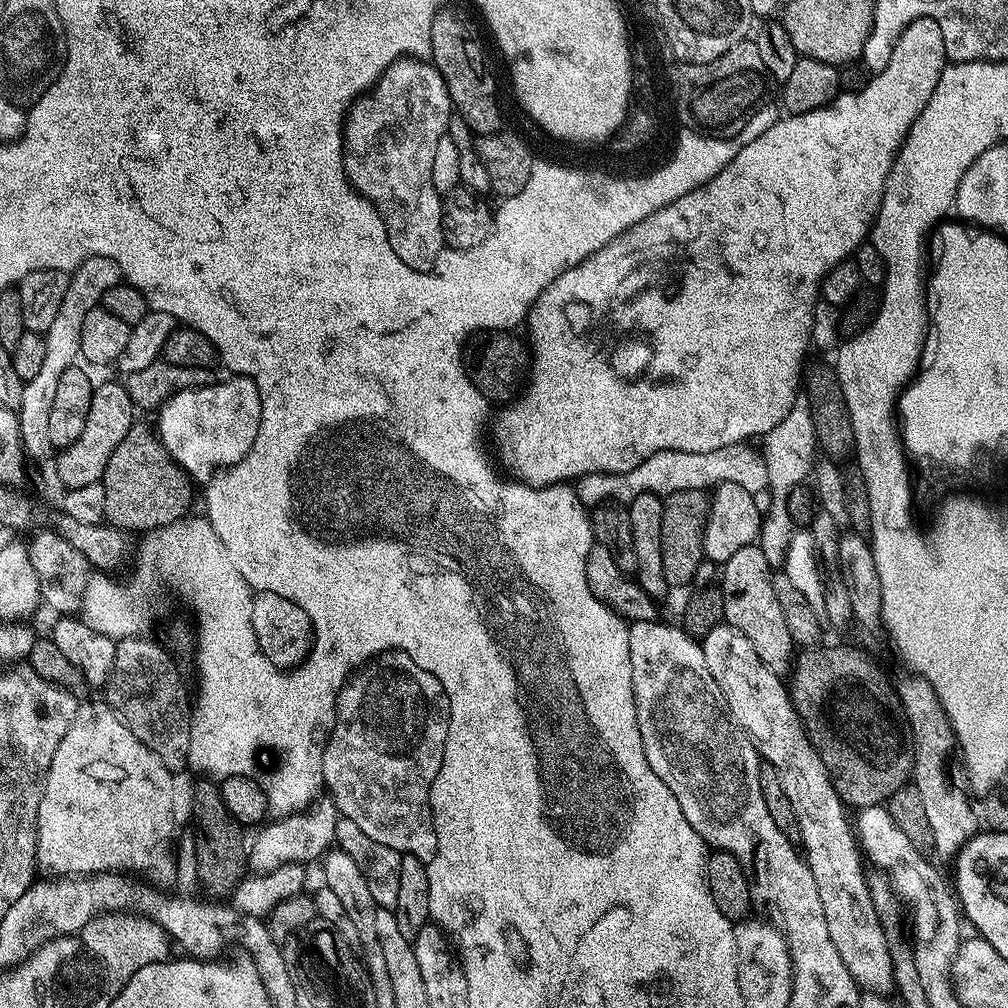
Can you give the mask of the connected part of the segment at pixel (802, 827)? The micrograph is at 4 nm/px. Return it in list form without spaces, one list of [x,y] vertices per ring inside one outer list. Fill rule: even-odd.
[[[727,622],[714,626],[710,634],[702,637],[702,647],[706,658],[706,670],[710,670],[710,678],[718,682],[718,690],[722,690],[728,713],[735,720],[736,727],[745,732],[752,741],[756,751],[760,753],[761,761],[776,773],[778,782],[794,810],[794,818],[800,831],[798,840],[799,843],[804,843],[802,852],[810,866],[810,874],[814,874],[818,898],[822,902],[822,914],[826,914],[830,942],[834,942],[834,947],[838,949],[838,958],[846,962],[846,970],[850,970],[861,989],[884,990],[884,987],[889,987],[893,983],[894,956],[888,953],[888,936],[880,925],[880,912],[872,901],[872,892],[868,889],[867,878],[864,877],[866,860],[850,823],[850,816],[848,820],[846,805],[838,798],[818,750],[814,750],[814,746],[808,740],[803,723],[792,705],[792,699],[788,697],[785,681],[777,673],[770,671],[766,662],[762,662],[762,658],[758,658],[754,646],[750,646],[750,638],[746,638],[746,634],[742,634]]]

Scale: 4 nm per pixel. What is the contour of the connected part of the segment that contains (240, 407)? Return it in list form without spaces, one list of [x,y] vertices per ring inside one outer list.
[[[228,378],[225,384],[213,382],[207,388],[190,388],[187,392],[175,392],[158,409],[160,430],[158,439],[168,455],[179,465],[189,481],[197,480],[207,485],[221,470],[227,470],[247,456],[254,446],[254,438],[260,435],[260,395],[255,384],[244,378]]]

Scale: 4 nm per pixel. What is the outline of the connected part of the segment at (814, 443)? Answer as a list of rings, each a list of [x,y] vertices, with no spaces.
[[[803,394],[797,396],[795,405],[786,418],[763,437],[762,444],[764,444],[764,446],[762,445],[762,453],[768,471],[767,489],[771,500],[761,521],[758,543],[766,555],[768,564],[773,568],[778,568],[783,565],[784,559],[789,553],[790,536],[794,532],[794,525],[790,515],[788,515],[788,496],[794,488],[801,487],[809,479],[816,461],[814,452],[818,450],[818,441],[814,434],[813,419],[810,418],[808,399]]]

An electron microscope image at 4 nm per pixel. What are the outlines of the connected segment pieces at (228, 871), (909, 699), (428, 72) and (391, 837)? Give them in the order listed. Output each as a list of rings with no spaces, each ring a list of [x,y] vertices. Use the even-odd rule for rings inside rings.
[[[200,778],[192,788],[192,820],[196,823],[196,875],[199,883],[216,898],[227,897],[240,885],[246,875],[248,854],[245,829],[236,821],[234,814],[226,810],[222,802],[219,783],[212,778]]]
[[[912,678],[912,681],[899,685],[898,695],[900,706],[904,710],[904,718],[908,721],[908,730],[912,738],[912,775],[911,783],[915,784],[918,794],[922,797],[922,803],[926,809],[926,818],[930,822],[930,834],[934,834],[936,843],[935,855],[955,857],[960,851],[961,844],[966,843],[971,836],[977,835],[976,820],[978,824],[978,812],[968,805],[968,800],[948,781],[948,755],[954,752],[954,737],[948,716],[942,710],[940,699],[925,680]]]
[[[412,66],[391,69],[387,77],[388,88],[380,92],[384,100],[400,100],[405,96],[408,105],[405,108],[360,108],[355,109],[356,117],[349,119],[344,127],[344,173],[353,188],[360,192],[374,205],[384,217],[386,234],[394,254],[419,272],[429,271],[439,261],[444,243],[444,231],[440,229],[442,218],[442,195],[434,188],[431,171],[434,163],[434,152],[440,139],[448,131],[448,120],[454,115],[452,99],[446,90],[446,82],[435,66]]]
[[[403,663],[393,666],[392,676],[361,671],[340,691],[336,699],[336,725],[322,754],[323,787],[336,804],[336,811],[350,818],[374,842],[427,862],[436,853],[430,786],[442,766],[448,741],[448,695],[431,676],[422,674],[411,663]]]

